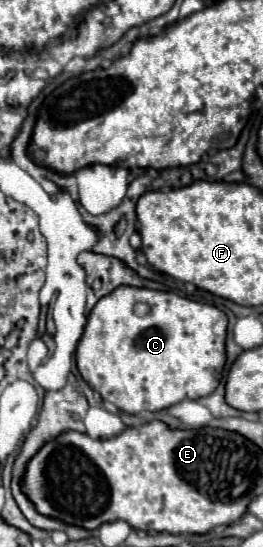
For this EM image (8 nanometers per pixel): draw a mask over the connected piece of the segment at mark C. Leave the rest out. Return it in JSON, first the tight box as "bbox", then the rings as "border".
{"bbox":[76,285,228,415],"border":[[[122,285],[122,289],[114,289],[110,297],[102,297],[90,311],[76,349],[76,365],[88,385],[120,411],[130,415],[140,411],[162,411],[180,401],[214,393],[226,365],[226,329],[228,317],[214,305],[198,303],[172,291]]]}

